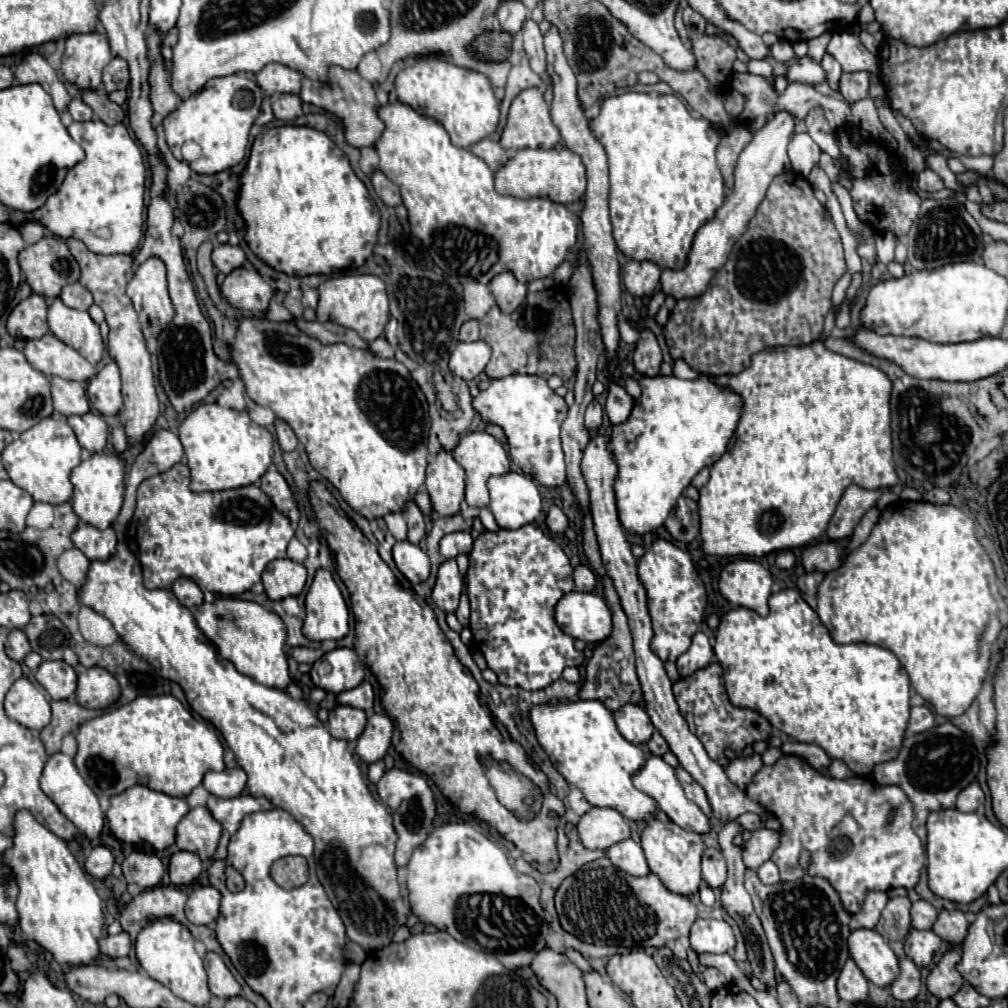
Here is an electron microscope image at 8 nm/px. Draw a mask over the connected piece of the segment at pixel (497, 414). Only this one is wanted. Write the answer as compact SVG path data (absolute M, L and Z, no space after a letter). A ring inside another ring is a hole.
M511 374L507 378L493 380L487 390L481 390L473 400L475 410L485 422L497 424L503 428L511 460L533 480L543 486L555 488L565 484L565 460L559 438L561 422L567 418L569 406L561 396L557 396L545 378L539 376L521 376Z

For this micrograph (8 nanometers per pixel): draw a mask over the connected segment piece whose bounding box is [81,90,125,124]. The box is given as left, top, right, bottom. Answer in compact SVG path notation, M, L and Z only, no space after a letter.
M83 90L81 98L85 104L89 104L93 108L93 112L105 122L105 124L113 124L113 122L121 122L125 118L125 112L121 106L117 106L115 102L111 102L107 98L107 94L99 94L93 90Z

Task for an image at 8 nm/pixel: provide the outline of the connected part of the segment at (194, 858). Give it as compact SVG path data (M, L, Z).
M179 850L171 856L171 862L169 862L169 876L171 876L171 882L175 886L187 886L191 884L195 878L199 878L203 866L201 866L201 860L197 854L193 852L185 852L185 850Z

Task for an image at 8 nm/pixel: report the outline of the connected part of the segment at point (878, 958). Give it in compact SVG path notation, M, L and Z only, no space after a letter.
M853 930L847 944L851 958L857 962L859 970L869 982L877 986L889 986L893 978L897 978L897 956L891 950L889 942L877 930Z

